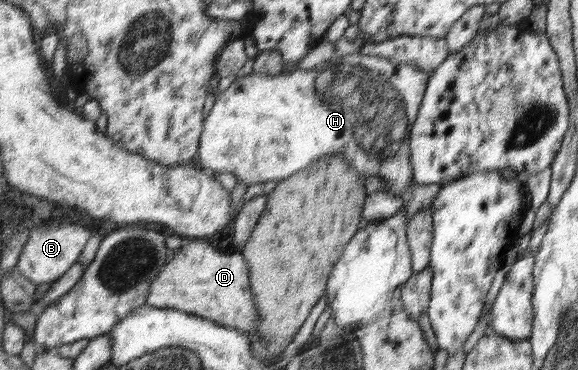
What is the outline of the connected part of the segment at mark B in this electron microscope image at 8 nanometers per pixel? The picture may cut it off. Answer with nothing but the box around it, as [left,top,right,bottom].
[16,219,94,284]

